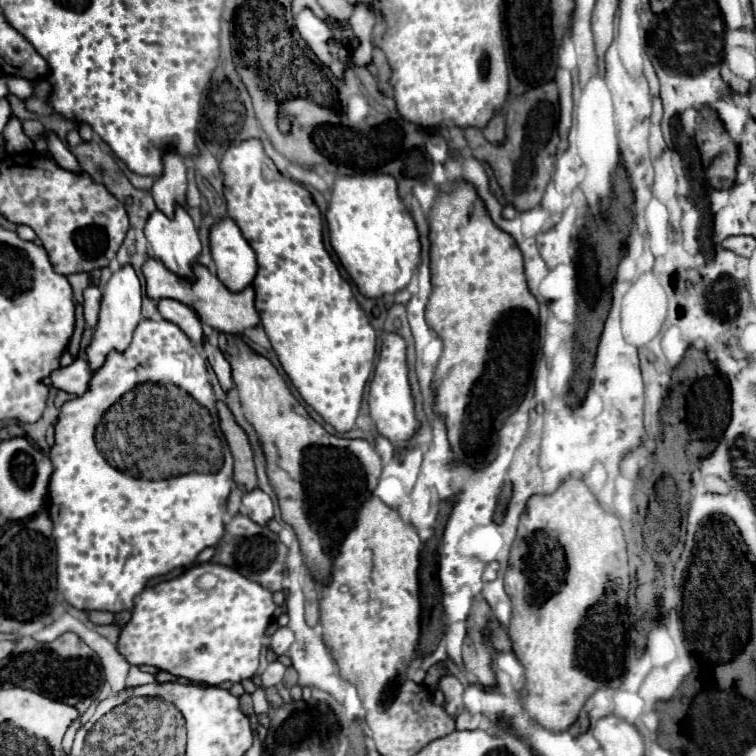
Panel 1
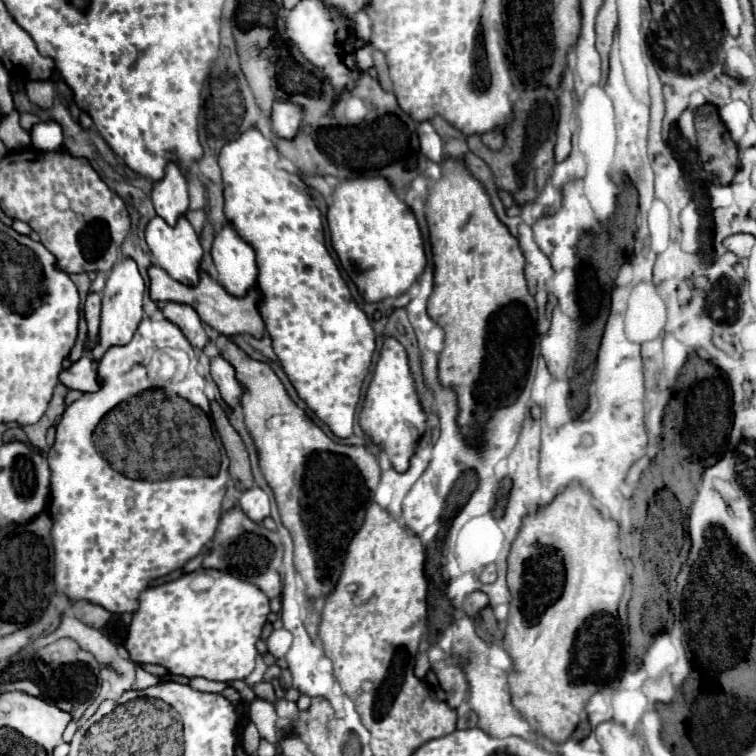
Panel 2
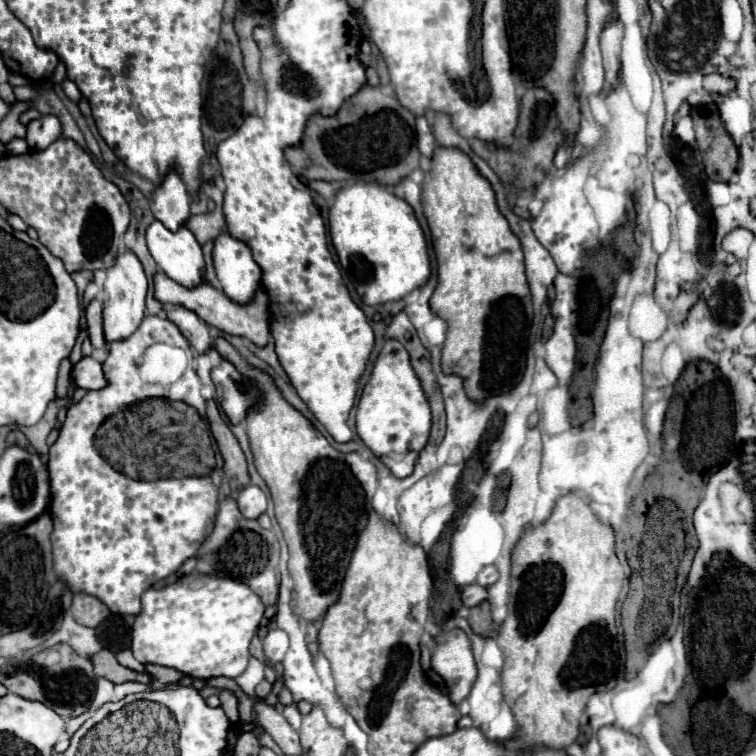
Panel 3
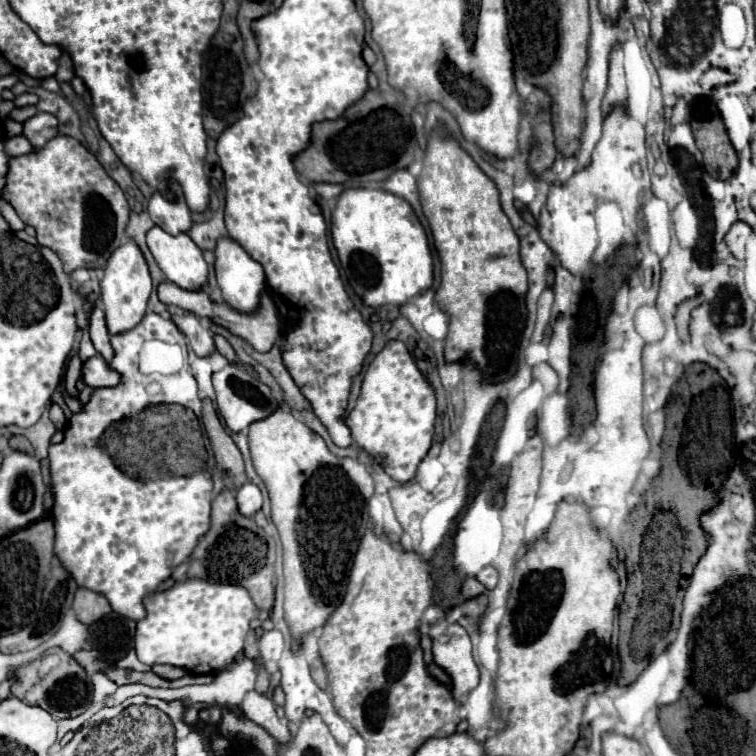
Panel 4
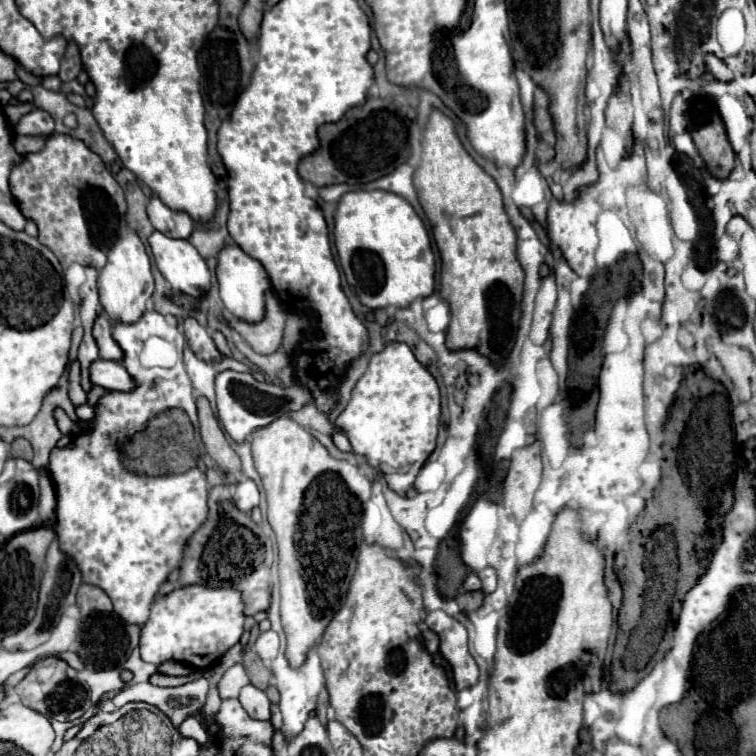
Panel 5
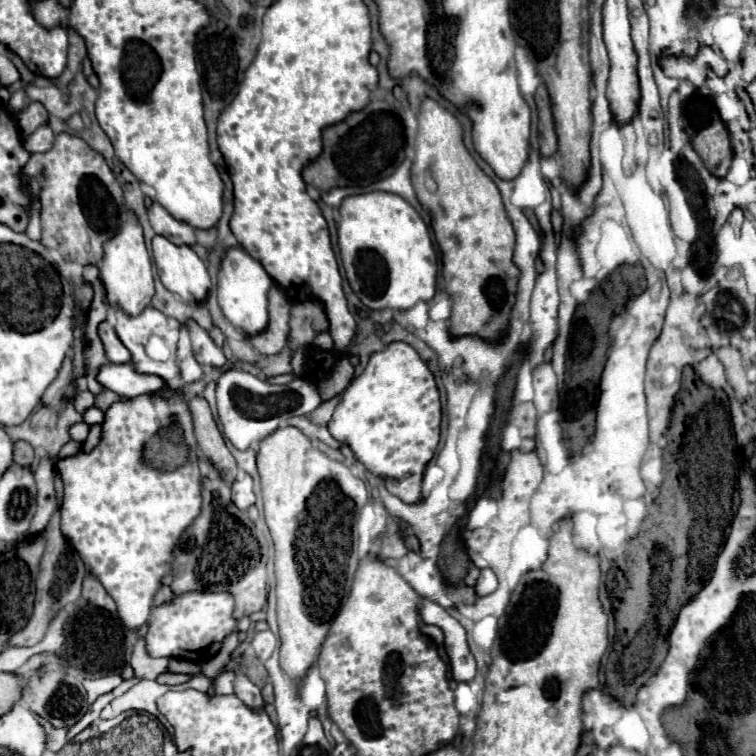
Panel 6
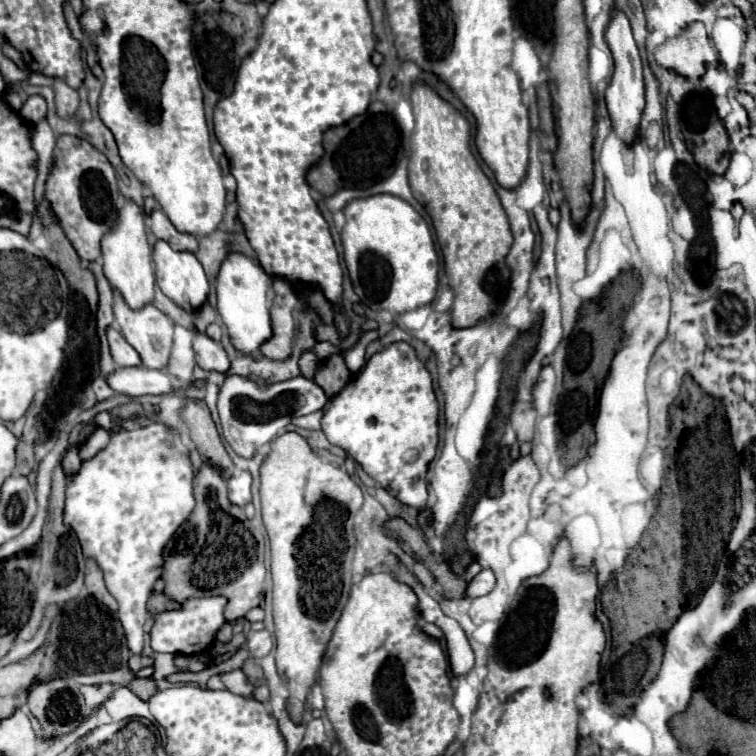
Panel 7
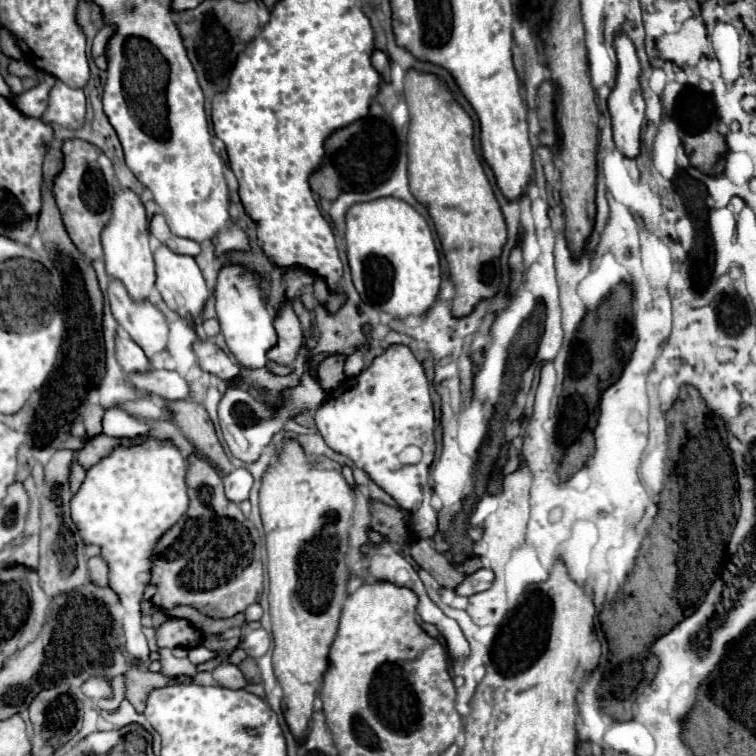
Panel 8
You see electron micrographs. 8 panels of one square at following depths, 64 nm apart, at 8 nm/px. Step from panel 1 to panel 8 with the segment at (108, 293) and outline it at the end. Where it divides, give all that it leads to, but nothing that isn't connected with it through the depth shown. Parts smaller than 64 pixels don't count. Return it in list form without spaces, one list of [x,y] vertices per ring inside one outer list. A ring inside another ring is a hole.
[[[120,188],[112,202],[112,216],[102,232],[102,246],[104,246],[104,260],[108,276],[116,276],[128,288],[128,294],[134,300],[146,300],[150,290],[154,288],[154,258],[148,246],[148,218],[144,212],[144,204],[140,202],[138,194],[130,188]]]

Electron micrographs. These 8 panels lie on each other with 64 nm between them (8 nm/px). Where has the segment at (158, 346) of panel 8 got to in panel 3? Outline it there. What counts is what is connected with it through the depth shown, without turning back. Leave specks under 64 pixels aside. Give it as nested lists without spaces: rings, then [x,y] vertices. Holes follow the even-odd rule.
[[[144,316],[132,336],[108,344],[110,352],[102,364],[108,386],[88,392],[82,402],[70,406],[60,436],[50,446],[54,572],[72,584],[72,592],[82,590],[100,598],[114,614],[138,616],[142,592],[154,582],[174,574],[184,560],[196,556],[200,544],[208,532],[212,532],[223,477],[224,461],[218,451],[216,468],[211,475],[154,482],[133,480],[116,472],[92,444],[96,430],[108,416],[146,398],[180,400],[205,416],[206,400],[200,396],[202,384],[194,368],[188,368],[174,384],[150,384],[134,372],[134,366],[142,364],[146,346],[154,342],[188,350],[188,342],[176,324],[158,316]]]

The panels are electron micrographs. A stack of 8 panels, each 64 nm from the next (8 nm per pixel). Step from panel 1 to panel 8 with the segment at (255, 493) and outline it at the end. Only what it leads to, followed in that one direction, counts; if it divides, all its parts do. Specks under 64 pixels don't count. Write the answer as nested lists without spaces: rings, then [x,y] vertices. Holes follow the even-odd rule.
[[[236,468],[228,476],[224,476],[224,492],[232,502],[246,500],[250,488],[252,488],[252,476],[244,468]]]

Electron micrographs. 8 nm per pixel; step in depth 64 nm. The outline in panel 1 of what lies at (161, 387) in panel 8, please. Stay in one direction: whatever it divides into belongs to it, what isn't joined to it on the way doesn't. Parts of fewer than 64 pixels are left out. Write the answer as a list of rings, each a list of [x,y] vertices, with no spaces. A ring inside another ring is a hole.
[[[76,358],[70,366],[56,370],[46,384],[52,384],[58,390],[70,392],[70,394],[84,394],[88,390],[88,382],[92,378],[92,370],[84,358]]]

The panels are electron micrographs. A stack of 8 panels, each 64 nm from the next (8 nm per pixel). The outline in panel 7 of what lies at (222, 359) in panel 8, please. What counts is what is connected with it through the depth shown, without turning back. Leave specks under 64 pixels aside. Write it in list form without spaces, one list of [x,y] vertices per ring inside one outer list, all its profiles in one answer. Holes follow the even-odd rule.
[[[194,330],[194,352],[196,352],[196,364],[202,370],[214,370],[214,372],[228,374],[230,360],[220,342],[214,342],[206,334],[200,334],[198,330]]]

